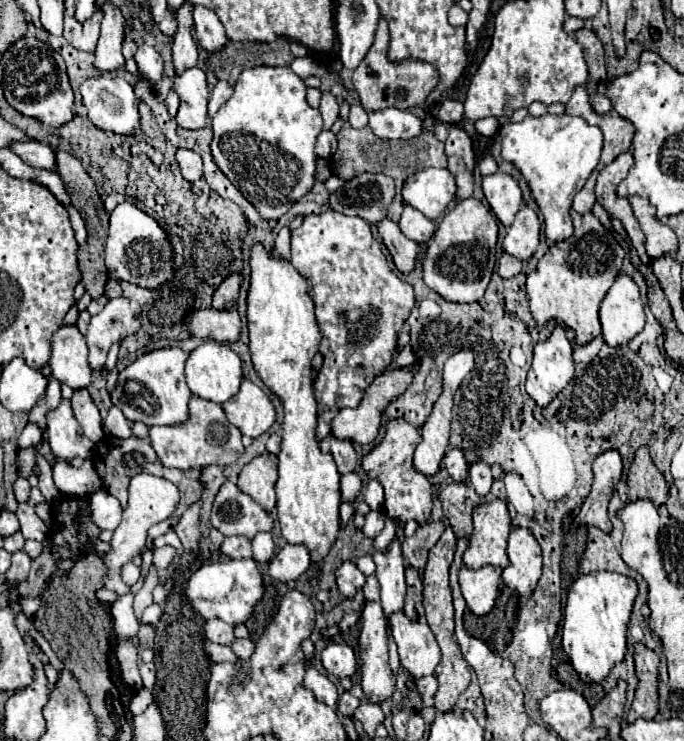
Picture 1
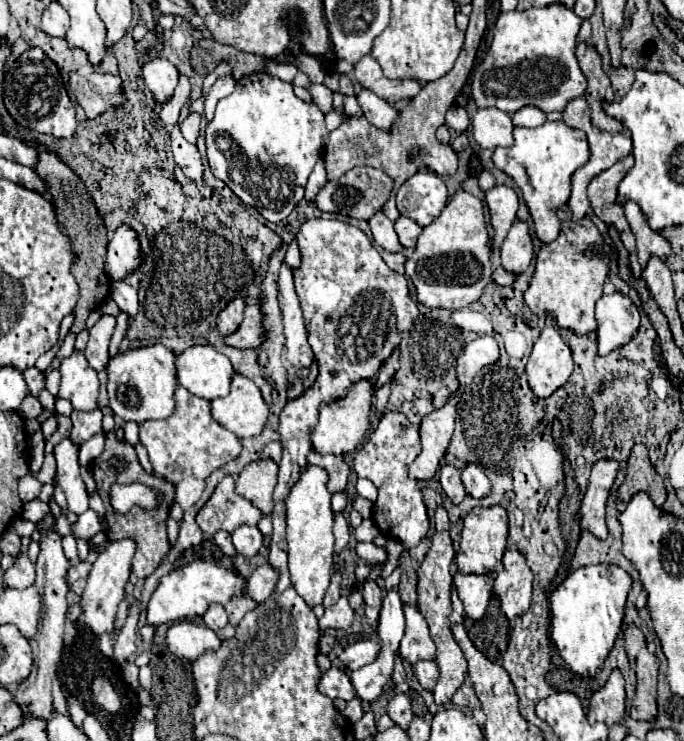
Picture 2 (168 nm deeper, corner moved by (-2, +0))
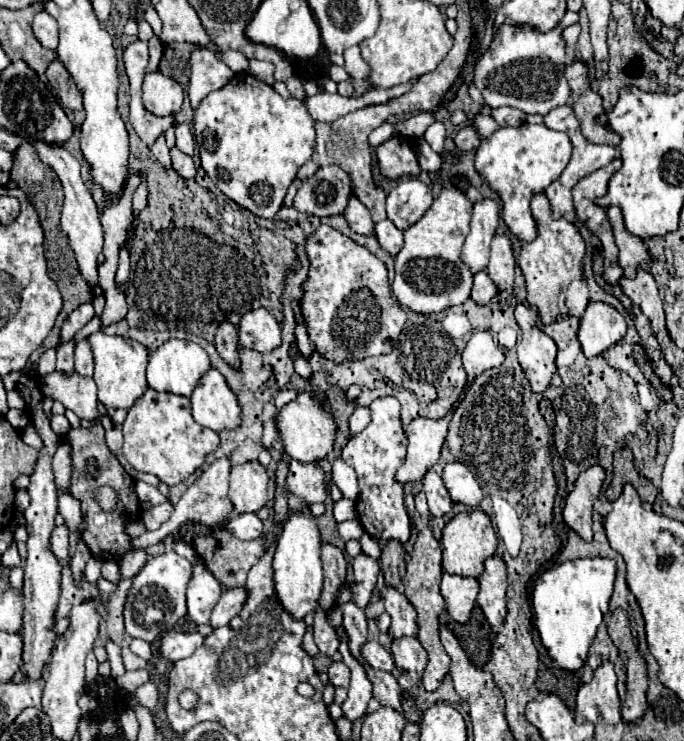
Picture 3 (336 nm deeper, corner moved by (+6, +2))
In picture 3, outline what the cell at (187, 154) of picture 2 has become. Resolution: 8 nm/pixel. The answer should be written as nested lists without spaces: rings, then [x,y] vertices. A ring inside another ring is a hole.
[[[178,148],[170,150],[172,156],[172,168],[182,176],[182,178],[194,178],[196,176],[196,168],[190,156],[186,156],[184,152],[180,152]]]

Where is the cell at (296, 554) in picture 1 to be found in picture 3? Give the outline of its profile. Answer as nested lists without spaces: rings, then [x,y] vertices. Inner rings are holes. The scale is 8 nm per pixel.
[[[232,588],[232,590],[224,590],[220,602],[216,604],[216,608],[212,610],[210,616],[210,626],[216,630],[220,626],[226,626],[244,606],[246,602],[246,588]]]

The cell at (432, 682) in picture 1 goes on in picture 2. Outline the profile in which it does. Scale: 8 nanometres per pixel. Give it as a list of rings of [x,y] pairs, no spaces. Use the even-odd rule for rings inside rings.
[[[422,660],[418,664],[414,664],[414,676],[418,678],[418,682],[422,684],[422,688],[426,690],[434,690],[440,674],[438,674],[438,666],[434,660]]]

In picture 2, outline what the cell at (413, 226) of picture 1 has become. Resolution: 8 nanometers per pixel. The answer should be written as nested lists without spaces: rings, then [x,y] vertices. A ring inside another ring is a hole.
[[[400,216],[398,222],[394,224],[394,228],[396,228],[396,234],[398,234],[400,244],[404,248],[414,248],[416,246],[416,240],[418,240],[418,236],[422,232],[420,224],[412,222],[412,218],[408,218],[408,216]]]

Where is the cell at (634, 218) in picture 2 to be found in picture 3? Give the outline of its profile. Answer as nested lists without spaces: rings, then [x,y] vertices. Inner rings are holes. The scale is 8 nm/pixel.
[[[610,206],[606,210],[606,216],[608,216],[608,222],[612,224],[614,240],[616,240],[616,246],[618,246],[618,264],[620,264],[624,276],[632,278],[632,276],[636,276],[638,268],[648,268],[650,254],[648,254],[644,242],[638,236],[626,232],[620,208]]]

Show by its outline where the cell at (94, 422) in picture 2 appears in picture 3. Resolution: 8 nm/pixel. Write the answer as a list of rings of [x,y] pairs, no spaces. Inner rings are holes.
[[[62,442],[54,454],[52,460],[52,470],[54,470],[54,482],[56,482],[56,492],[68,492],[70,486],[70,446]]]

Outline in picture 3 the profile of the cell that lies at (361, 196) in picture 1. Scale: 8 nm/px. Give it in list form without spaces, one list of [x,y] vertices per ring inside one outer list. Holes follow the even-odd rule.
[[[330,164],[302,182],[294,196],[294,208],[312,216],[334,216],[344,212],[348,196],[352,196],[350,176]]]

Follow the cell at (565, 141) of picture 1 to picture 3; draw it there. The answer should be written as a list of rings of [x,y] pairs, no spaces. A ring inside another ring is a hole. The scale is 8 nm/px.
[[[520,124],[516,128],[500,128],[492,136],[484,138],[476,148],[474,168],[488,182],[488,186],[500,196],[502,218],[512,236],[522,242],[536,238],[536,222],[530,214],[530,198],[534,192],[544,192],[566,168],[572,154],[570,138],[564,132],[546,128],[544,124]]]

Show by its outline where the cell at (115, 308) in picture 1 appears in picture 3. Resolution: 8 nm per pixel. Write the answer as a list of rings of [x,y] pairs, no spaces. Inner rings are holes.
[[[82,340],[76,344],[76,368],[74,370],[80,376],[92,376],[92,372],[94,372],[94,360],[92,360],[88,340]]]

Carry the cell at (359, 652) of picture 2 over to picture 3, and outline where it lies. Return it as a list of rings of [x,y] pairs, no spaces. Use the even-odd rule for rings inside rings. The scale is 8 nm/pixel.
[[[368,640],[368,642],[364,644],[364,648],[362,648],[362,658],[364,658],[370,666],[374,666],[374,668],[378,668],[378,670],[384,670],[384,672],[392,672],[392,668],[394,668],[394,660],[392,660],[390,652],[388,652],[384,646],[380,646],[378,642],[372,642],[372,640]]]

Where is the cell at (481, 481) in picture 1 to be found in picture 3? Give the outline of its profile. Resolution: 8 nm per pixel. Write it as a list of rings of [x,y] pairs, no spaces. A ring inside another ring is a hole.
[[[452,462],[446,464],[442,470],[442,482],[452,498],[452,502],[460,502],[466,506],[478,506],[482,500],[482,490],[476,482],[476,478],[472,476],[472,472],[460,464],[460,462]]]

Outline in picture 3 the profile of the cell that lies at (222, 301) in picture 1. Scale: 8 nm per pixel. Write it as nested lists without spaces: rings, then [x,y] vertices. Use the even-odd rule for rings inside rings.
[[[222,322],[216,330],[216,340],[214,340],[216,352],[220,354],[220,358],[230,364],[232,368],[240,370],[240,344],[238,344],[238,332],[230,322]]]

